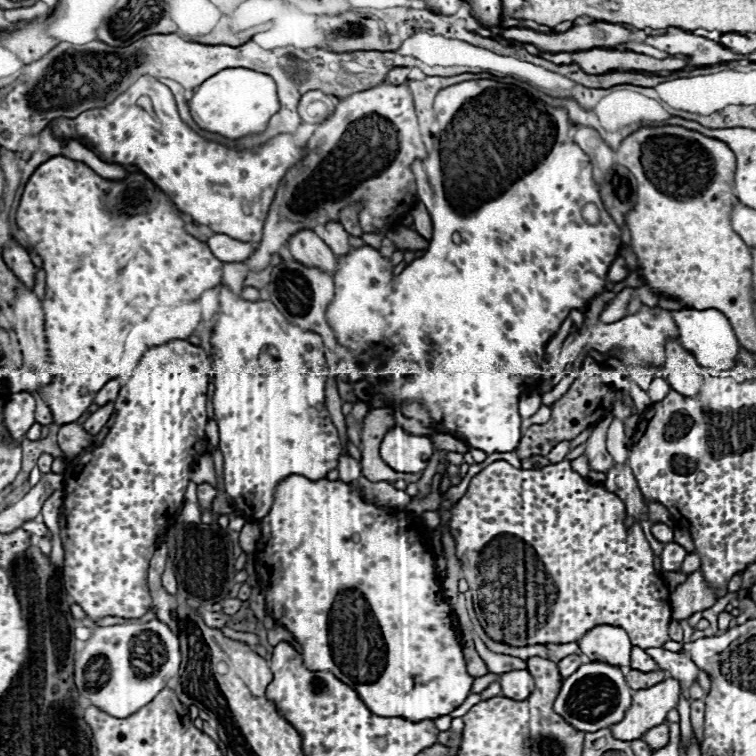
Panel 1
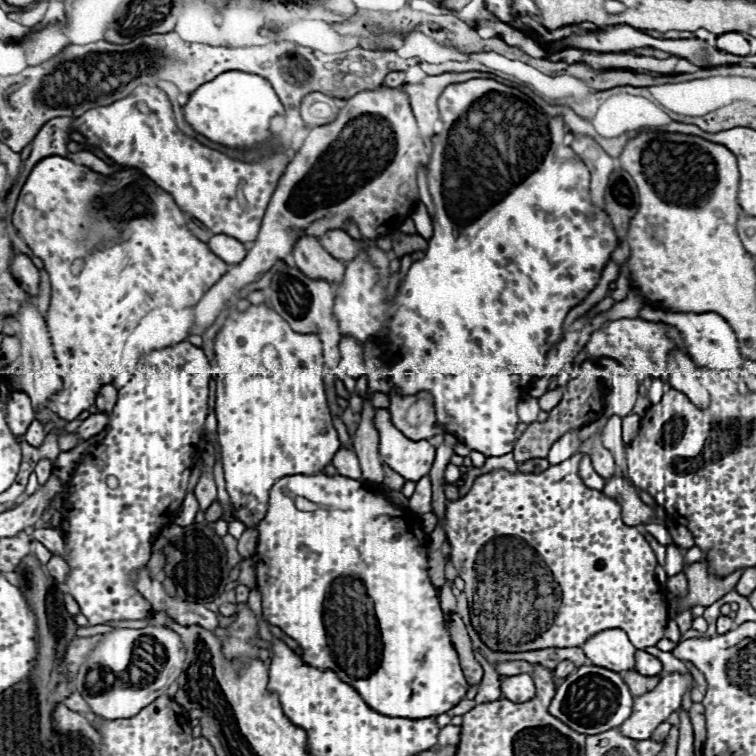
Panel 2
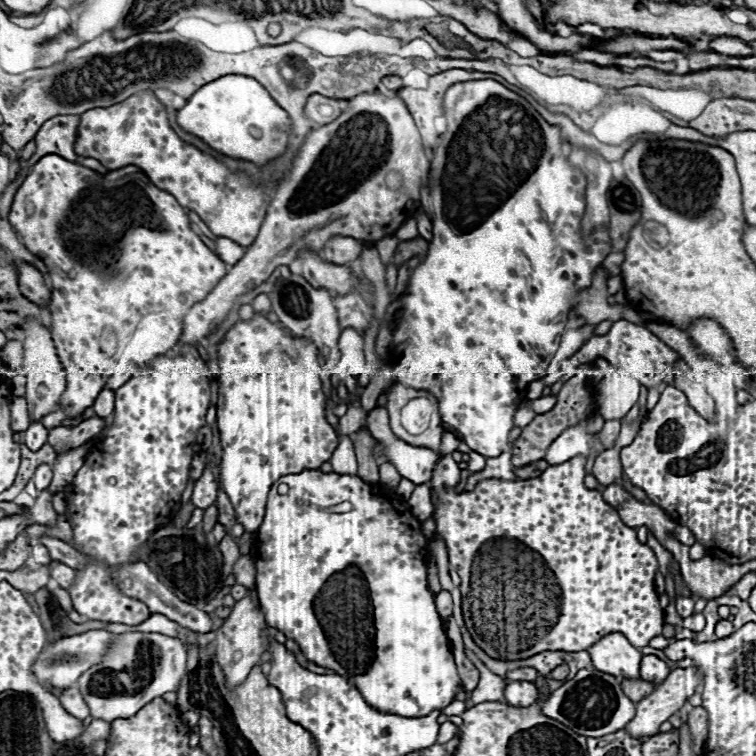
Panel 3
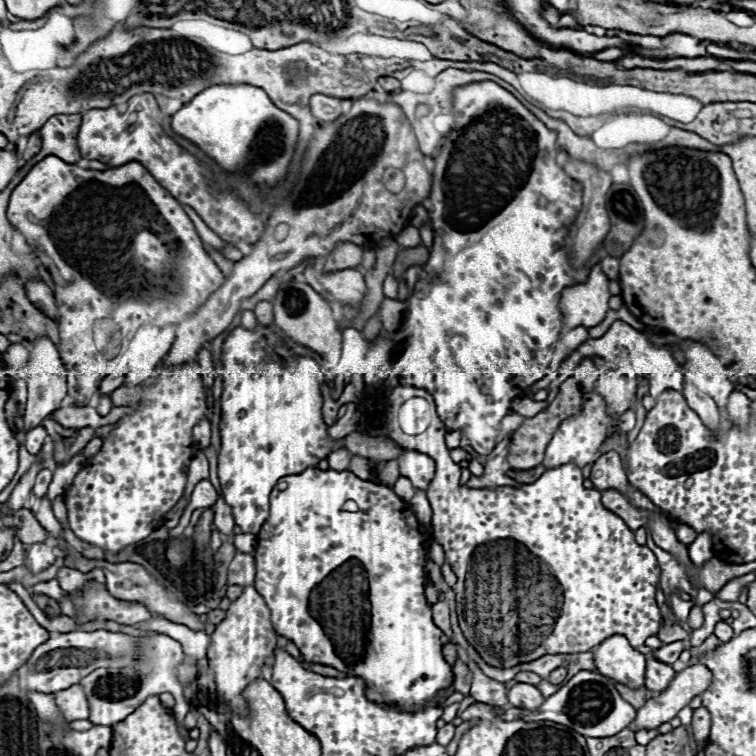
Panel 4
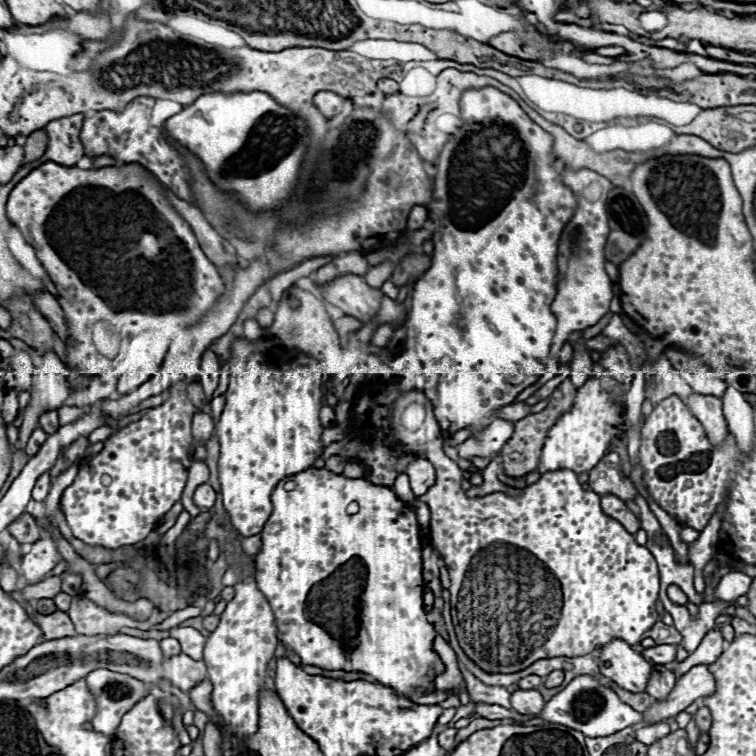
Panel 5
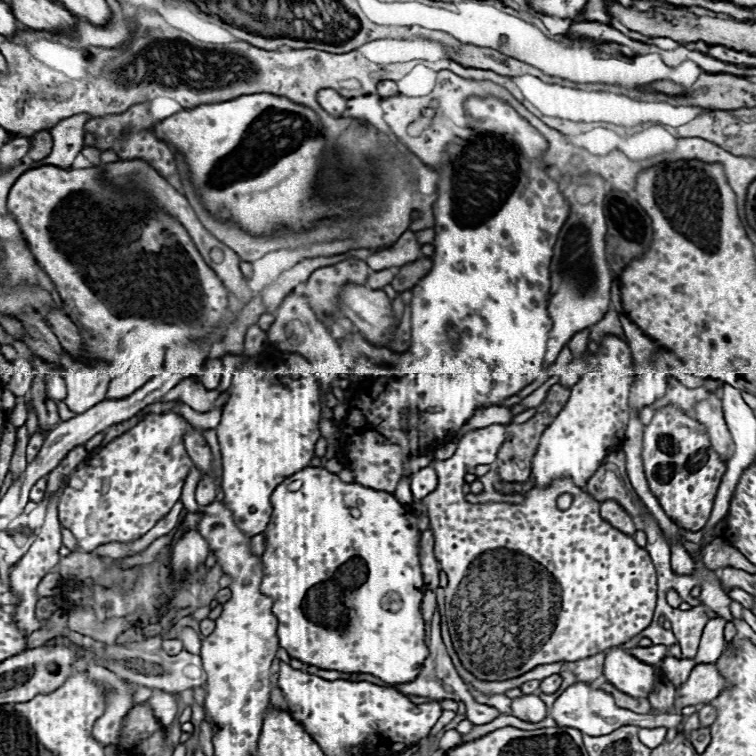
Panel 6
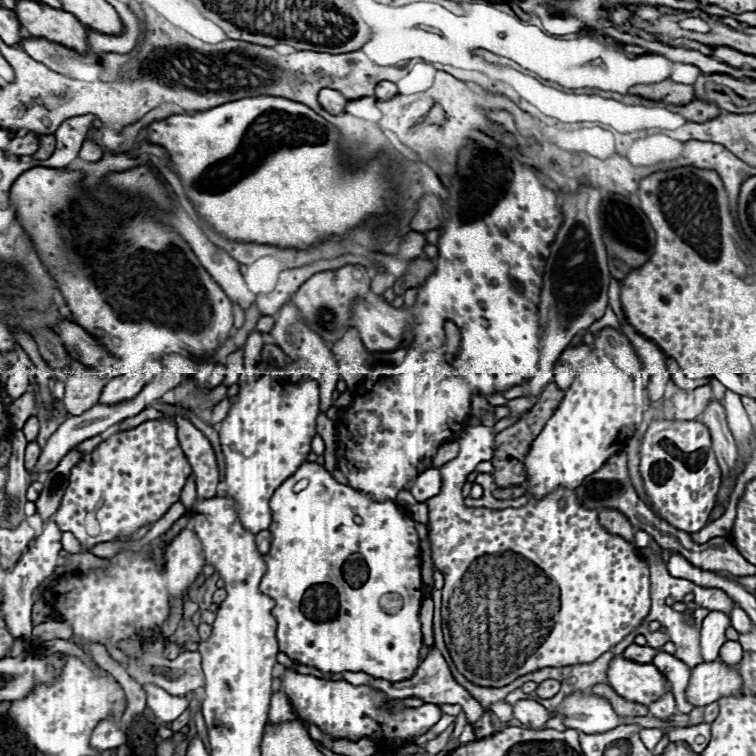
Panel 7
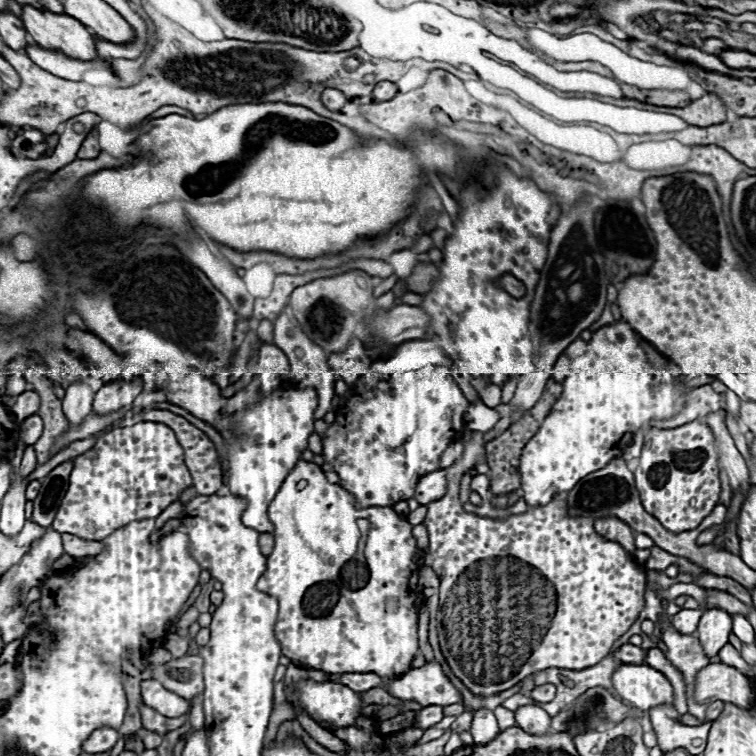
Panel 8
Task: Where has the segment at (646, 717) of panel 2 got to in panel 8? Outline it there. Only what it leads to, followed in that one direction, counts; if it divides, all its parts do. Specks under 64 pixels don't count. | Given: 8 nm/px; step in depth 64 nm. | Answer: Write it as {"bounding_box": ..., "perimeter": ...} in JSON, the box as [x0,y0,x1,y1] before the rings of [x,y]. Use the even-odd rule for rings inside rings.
{"bounding_box":[694,662,754,706],"perimeter":[[[722,662],[702,668],[694,682],[694,700],[698,704],[710,704],[714,700],[732,702],[738,706],[750,706],[754,700],[748,678],[732,666]]]}

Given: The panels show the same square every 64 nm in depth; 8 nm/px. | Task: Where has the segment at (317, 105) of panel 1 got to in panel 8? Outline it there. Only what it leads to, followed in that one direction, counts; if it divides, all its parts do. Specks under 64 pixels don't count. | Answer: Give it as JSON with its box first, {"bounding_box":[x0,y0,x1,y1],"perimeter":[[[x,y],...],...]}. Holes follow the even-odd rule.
{"bounding_box":[321,88,346,111],"perimeter":[[[326,88],[321,94],[322,104],[330,111],[339,111],[346,103],[346,96],[336,89]]]}

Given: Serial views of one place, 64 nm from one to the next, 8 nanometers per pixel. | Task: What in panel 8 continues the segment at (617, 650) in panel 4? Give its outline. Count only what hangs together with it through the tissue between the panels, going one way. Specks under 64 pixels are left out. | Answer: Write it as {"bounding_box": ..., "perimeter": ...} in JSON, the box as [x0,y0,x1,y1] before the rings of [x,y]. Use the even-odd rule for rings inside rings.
{"bounding_box":[612,662,674,712],"perimeter":[[[620,662],[612,674],[612,684],[624,702],[644,712],[658,704],[674,702],[672,684],[664,678],[662,672],[650,668],[648,664],[636,666]]]}

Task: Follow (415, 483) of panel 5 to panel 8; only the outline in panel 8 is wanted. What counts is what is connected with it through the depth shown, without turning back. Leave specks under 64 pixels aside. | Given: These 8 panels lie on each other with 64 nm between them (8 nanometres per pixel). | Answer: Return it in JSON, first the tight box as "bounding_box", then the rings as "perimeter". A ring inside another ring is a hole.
{"bounding_box":[414,470,446,504],"perimeter":[[[442,470],[428,472],[418,480],[414,498],[420,504],[430,504],[430,500],[440,500],[446,494],[446,474]]]}

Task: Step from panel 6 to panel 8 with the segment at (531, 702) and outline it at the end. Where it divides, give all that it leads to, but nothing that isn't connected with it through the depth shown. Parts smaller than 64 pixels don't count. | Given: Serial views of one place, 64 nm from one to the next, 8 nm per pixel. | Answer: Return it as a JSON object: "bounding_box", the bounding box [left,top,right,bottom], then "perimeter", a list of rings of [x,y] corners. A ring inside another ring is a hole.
{"bounding_box":[516,704,550,734],"perimeter":[[[526,704],[516,710],[516,722],[530,734],[546,734],[550,730],[550,716],[538,704]]]}

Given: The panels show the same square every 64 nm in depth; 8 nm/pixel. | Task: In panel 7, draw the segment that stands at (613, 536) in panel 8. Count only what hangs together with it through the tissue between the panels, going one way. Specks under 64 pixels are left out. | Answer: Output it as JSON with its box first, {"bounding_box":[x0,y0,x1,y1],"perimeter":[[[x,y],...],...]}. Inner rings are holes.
{"bounding_box":[598,508,634,542],"perimeter":[[[606,508],[606,510],[600,510],[600,516],[598,516],[600,524],[612,532],[612,534],[620,534],[622,538],[630,540],[632,542],[632,536],[634,536],[634,530],[632,530],[632,524],[630,520],[618,512],[618,510],[612,510],[612,508]]]}

